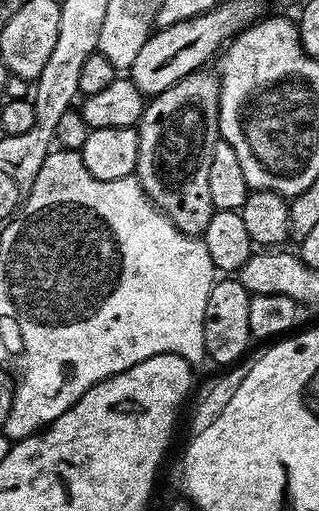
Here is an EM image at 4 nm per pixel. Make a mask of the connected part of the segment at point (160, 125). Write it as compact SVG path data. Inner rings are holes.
M208 71L191 73L186 75L186 79L182 79L178 83L174 83L174 87L170 87L166 91L162 91L157 97L151 98L144 106L144 112L140 115L138 122L138 132L140 135L140 146L138 147L138 163L136 164L136 172L134 174L140 186L144 188L144 193L149 199L160 208L165 215L174 223L174 227L178 227L184 233L193 235L202 235L206 231L206 227L210 223L212 214L212 200L210 199L210 155L214 155L214 143L221 140L220 135L220 78L208 74Z

